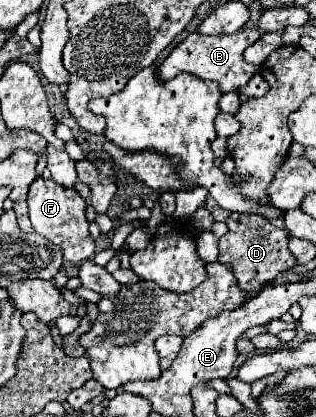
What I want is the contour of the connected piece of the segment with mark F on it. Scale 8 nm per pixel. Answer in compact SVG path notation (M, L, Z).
M38 178L32 182L28 192L28 216L38 234L48 238L52 244L60 246L64 252L64 260L72 264L80 264L94 254L94 240L88 232L88 220L84 216L84 200L76 190L66 190L54 180Z

